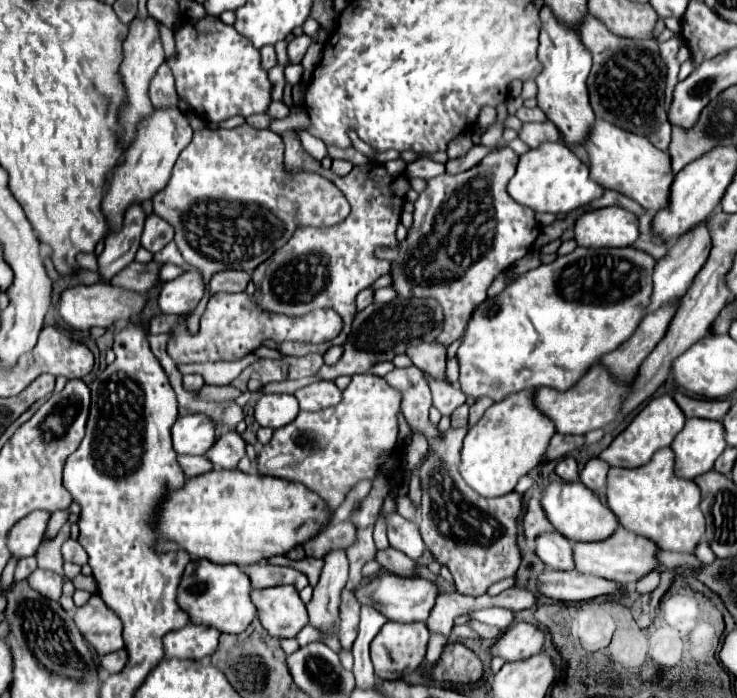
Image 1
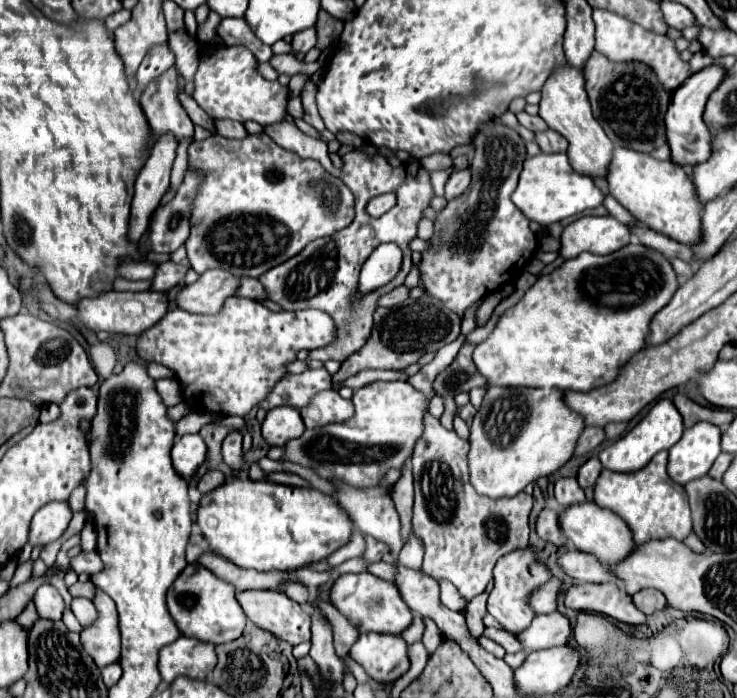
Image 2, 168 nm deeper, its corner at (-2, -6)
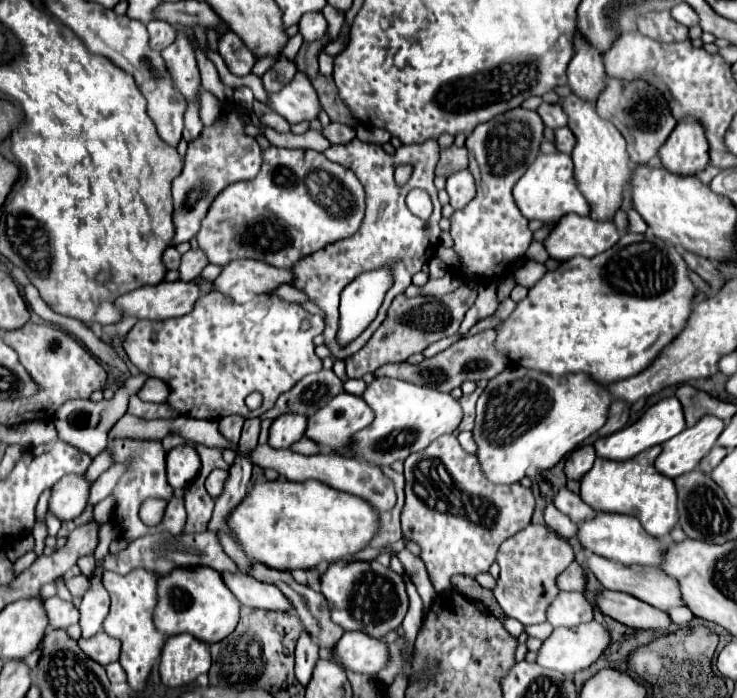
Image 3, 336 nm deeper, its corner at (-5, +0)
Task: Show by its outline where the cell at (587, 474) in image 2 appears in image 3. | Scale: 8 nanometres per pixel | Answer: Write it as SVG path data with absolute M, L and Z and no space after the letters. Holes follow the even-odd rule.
M583 445L565 457L563 473L567 475L567 479L579 481L593 467L593 461L595 461L593 445Z

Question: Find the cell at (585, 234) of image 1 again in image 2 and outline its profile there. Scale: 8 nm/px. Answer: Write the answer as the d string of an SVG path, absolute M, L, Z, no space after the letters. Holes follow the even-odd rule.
M580 217L562 233L560 255L572 259L582 251L594 255L610 255L632 243L630 229L614 217Z

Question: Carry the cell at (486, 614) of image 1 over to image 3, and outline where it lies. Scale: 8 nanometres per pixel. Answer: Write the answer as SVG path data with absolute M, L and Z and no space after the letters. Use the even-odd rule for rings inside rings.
M527 525L515 537L507 539L499 547L497 563L501 567L497 587L493 589L497 603L507 617L521 621L523 625L543 623L547 607L559 595L555 583L557 575L573 561L573 549L565 539L559 539L547 525Z

